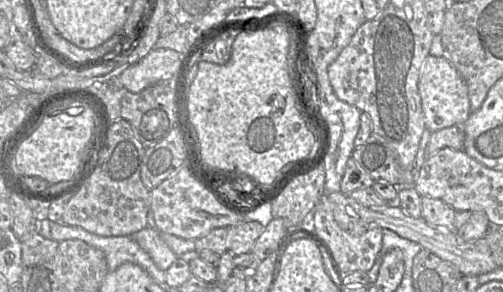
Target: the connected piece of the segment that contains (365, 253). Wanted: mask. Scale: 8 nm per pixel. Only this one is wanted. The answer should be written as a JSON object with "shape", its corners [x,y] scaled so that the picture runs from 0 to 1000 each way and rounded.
{"shape":[[[648,647],[644,668],[620,723],[616,760],[626,791],[646,822],[656,846],[660,870],[680,928],[694,935],[702,928],[734,928],[751,887],[761,825],[761,781],[748,777],[726,791],[716,805],[698,805],[684,791],[668,760],[662,740],[660,695],[650,675]]]}

